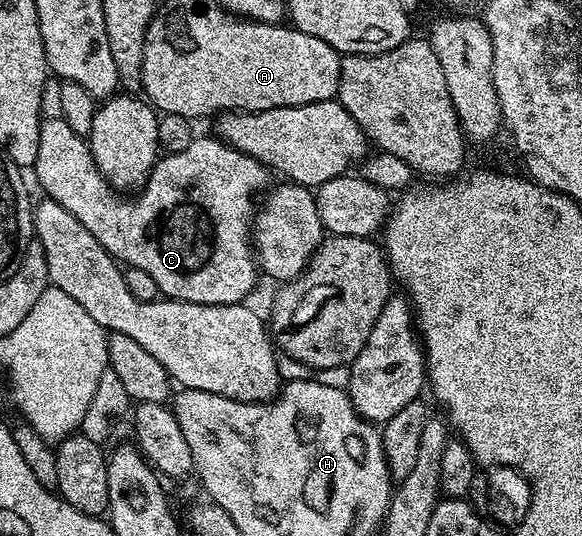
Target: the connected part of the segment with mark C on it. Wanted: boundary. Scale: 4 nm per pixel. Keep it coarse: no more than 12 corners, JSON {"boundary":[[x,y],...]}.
{"boundary":[[40,125],[43,194],[161,296],[243,303],[263,163],[217,137],[129,197]]}

